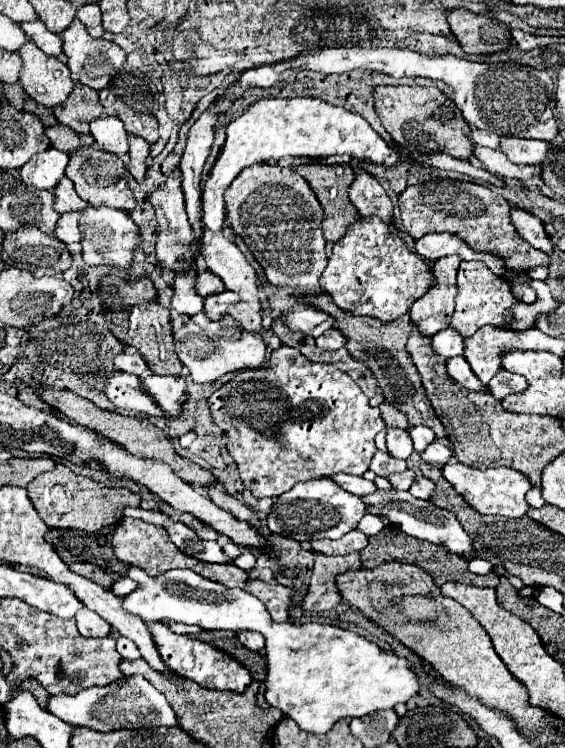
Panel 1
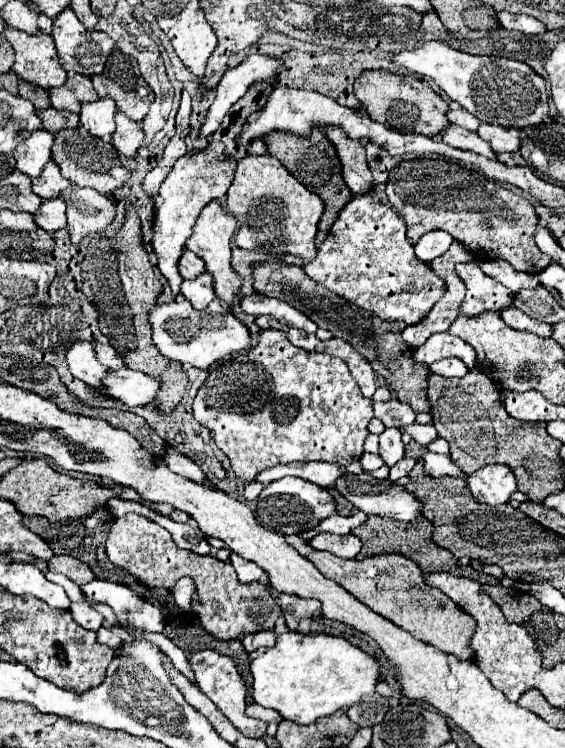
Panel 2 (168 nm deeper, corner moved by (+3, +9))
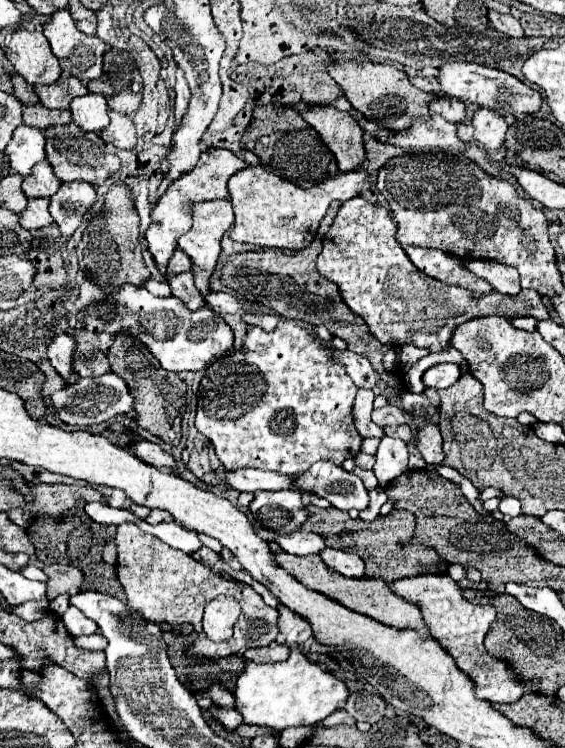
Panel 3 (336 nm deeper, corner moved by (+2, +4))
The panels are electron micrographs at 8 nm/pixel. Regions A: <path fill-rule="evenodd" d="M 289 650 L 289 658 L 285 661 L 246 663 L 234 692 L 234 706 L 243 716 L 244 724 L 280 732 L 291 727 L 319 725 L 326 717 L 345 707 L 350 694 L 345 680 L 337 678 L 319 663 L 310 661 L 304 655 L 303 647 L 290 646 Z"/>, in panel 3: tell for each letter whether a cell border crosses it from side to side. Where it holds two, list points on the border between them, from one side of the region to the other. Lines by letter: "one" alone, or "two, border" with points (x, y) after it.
A: one

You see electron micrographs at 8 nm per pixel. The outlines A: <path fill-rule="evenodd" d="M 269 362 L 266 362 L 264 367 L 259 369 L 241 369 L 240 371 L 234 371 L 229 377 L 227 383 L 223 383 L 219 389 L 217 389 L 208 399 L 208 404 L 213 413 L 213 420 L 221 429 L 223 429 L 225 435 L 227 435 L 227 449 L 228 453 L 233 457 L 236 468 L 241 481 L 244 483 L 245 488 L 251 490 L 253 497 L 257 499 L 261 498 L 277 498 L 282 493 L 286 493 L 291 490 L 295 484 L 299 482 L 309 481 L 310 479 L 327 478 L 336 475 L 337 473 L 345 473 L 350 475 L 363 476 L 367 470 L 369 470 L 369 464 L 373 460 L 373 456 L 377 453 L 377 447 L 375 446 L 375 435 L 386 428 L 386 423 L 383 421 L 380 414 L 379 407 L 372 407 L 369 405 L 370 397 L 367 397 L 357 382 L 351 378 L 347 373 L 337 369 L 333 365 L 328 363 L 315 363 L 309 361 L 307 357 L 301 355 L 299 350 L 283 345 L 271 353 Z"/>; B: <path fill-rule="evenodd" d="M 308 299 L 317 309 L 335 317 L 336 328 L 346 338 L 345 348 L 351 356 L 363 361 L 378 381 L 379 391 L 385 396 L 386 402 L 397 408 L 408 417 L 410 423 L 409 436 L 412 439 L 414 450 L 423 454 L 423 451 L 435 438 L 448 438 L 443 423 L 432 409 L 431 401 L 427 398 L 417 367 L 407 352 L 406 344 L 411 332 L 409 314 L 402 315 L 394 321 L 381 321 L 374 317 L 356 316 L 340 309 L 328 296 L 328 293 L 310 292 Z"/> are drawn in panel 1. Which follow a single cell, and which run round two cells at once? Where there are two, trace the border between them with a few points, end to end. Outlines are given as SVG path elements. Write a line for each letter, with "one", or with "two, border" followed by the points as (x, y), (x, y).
A: one
B: two, border (410, 426), (428, 426), (436, 437)

